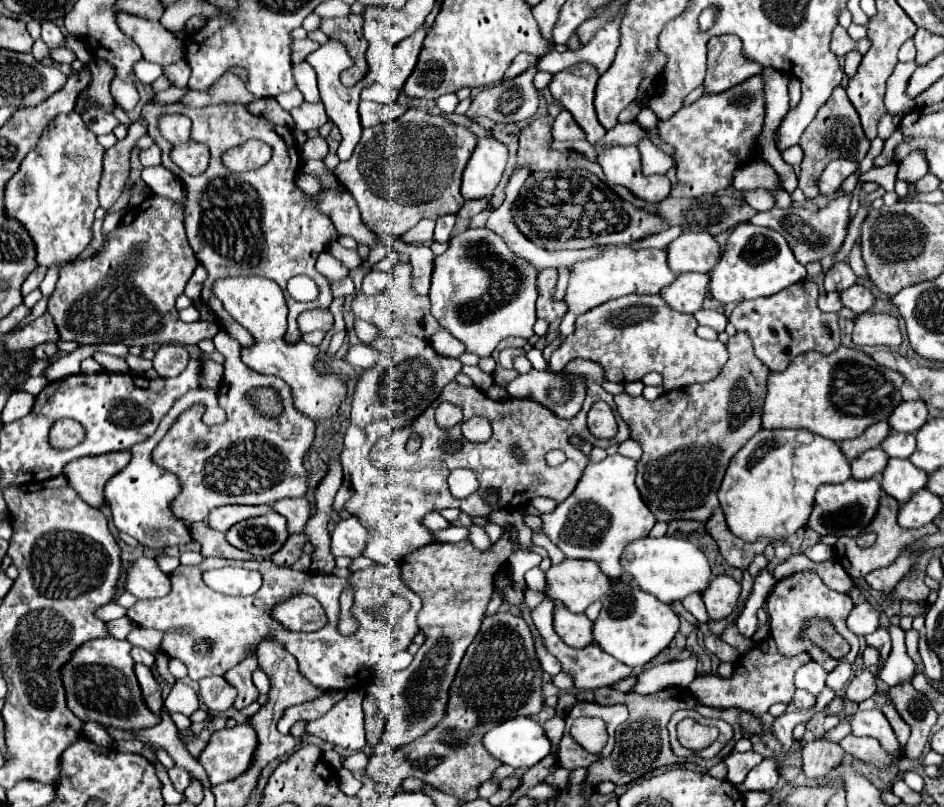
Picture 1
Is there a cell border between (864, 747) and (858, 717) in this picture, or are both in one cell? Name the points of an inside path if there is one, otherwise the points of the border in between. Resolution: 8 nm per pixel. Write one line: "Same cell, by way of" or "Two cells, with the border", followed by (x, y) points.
Two cells, with the border (852, 733), (859, 738), (877, 739), (877, 742), (880, 742), (881, 748), (896, 759)

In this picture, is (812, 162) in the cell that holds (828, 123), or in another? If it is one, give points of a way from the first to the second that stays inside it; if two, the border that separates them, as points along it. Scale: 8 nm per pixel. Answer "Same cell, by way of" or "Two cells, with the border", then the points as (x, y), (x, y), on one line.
Same cell, by way of (822, 142)

